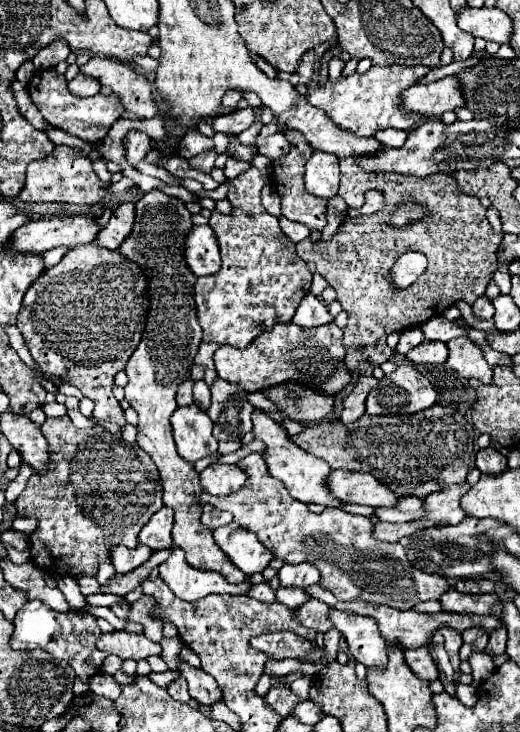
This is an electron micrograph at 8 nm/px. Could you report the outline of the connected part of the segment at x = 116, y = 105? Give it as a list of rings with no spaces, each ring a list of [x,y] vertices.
[[[53,69],[49,71],[37,71],[33,75],[33,79],[29,81],[29,97],[31,101],[37,105],[37,109],[41,111],[43,119],[65,131],[65,133],[71,133],[71,135],[77,135],[79,139],[87,141],[87,143],[97,143],[105,137],[105,133],[108,133],[114,120],[119,119],[125,112],[119,97],[117,94],[112,93],[109,97],[105,95],[93,95],[89,99],[83,99],[83,97],[75,97],[67,91],[67,81],[63,75],[57,75]]]

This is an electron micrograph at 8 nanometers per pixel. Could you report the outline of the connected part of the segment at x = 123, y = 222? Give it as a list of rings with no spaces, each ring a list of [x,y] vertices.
[[[121,203],[121,205],[113,211],[111,221],[107,223],[107,227],[99,231],[95,243],[97,243],[99,247],[105,247],[105,249],[117,249],[119,243],[123,243],[123,239],[131,233],[133,217],[135,217],[135,207],[133,207],[133,203]]]

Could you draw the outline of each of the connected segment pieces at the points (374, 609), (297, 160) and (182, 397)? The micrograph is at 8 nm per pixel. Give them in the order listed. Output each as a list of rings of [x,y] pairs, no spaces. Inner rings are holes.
[[[311,585],[305,589],[311,597],[319,599],[319,601],[325,601],[329,607],[335,607],[335,609],[343,609],[343,611],[351,611],[351,613],[357,613],[357,615],[367,615],[367,617],[373,617],[377,623],[379,623],[379,631],[381,635],[385,637],[387,643],[395,641],[407,649],[419,649],[419,647],[425,647],[425,645],[431,645],[431,639],[433,639],[433,633],[439,629],[439,627],[451,627],[459,633],[463,633],[465,629],[471,629],[473,625],[479,625],[485,629],[487,635],[491,635],[495,629],[501,629],[503,623],[499,617],[495,615],[461,615],[461,613],[435,613],[435,615],[429,615],[429,613],[417,613],[417,611],[395,611],[387,605],[373,605],[373,603],[363,603],[363,601],[357,601],[357,603],[339,603],[327,589],[319,587],[319,585]]]
[[[281,129],[287,139],[291,139],[291,151],[283,157],[283,159],[277,159],[273,161],[275,167],[281,169],[281,173],[273,173],[271,175],[271,187],[279,193],[281,197],[281,213],[291,219],[291,221],[299,221],[303,225],[307,225],[311,231],[323,231],[325,225],[327,225],[327,201],[325,199],[319,199],[319,197],[313,197],[305,191],[305,181],[303,181],[303,169],[305,169],[305,163],[307,159],[311,157],[313,149],[311,145],[303,139],[303,135],[299,135],[297,131],[291,131],[291,129]]]
[[[187,379],[183,385],[179,385],[177,403],[179,405],[191,405],[193,403],[193,381],[191,379]]]

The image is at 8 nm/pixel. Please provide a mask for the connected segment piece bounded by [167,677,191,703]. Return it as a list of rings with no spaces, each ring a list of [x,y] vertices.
[[[179,677],[175,683],[171,683],[171,685],[167,687],[167,691],[169,691],[169,695],[171,695],[173,699],[177,699],[177,701],[183,701],[183,703],[189,703],[189,701],[191,701],[191,697],[187,695],[187,683],[183,683],[183,677]]]

